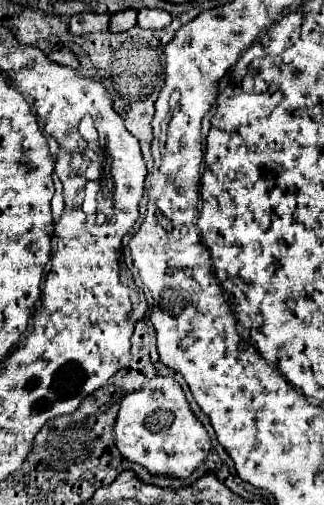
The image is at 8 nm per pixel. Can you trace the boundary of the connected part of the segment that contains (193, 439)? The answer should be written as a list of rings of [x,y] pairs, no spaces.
[[[156,375],[142,389],[128,393],[114,423],[118,451],[132,463],[142,465],[150,475],[190,477],[210,453],[210,437],[194,417],[180,383],[172,377]]]

